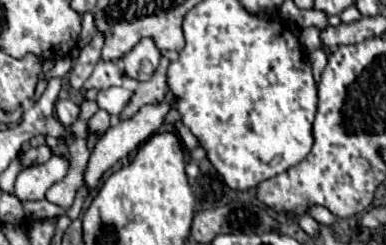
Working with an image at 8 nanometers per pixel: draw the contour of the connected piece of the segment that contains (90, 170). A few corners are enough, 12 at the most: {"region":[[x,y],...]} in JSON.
{"region":[[175,97],[143,105],[99,137],[85,169],[89,193],[121,157],[157,133]]}

